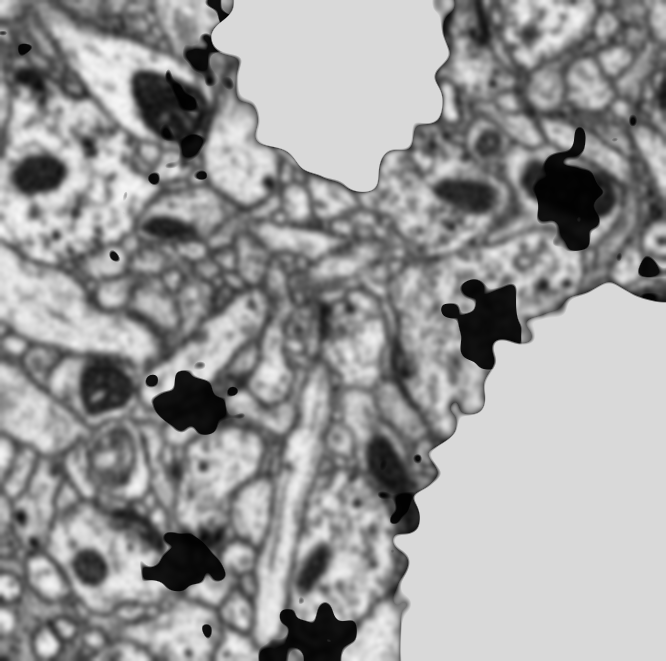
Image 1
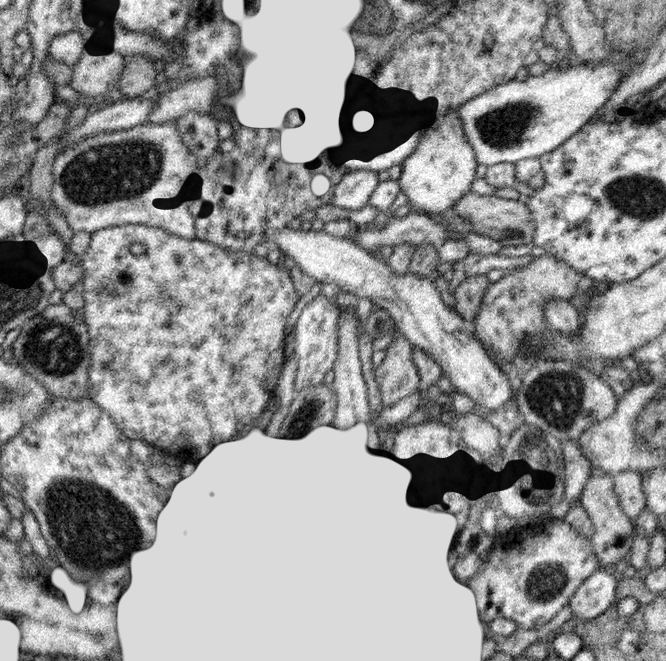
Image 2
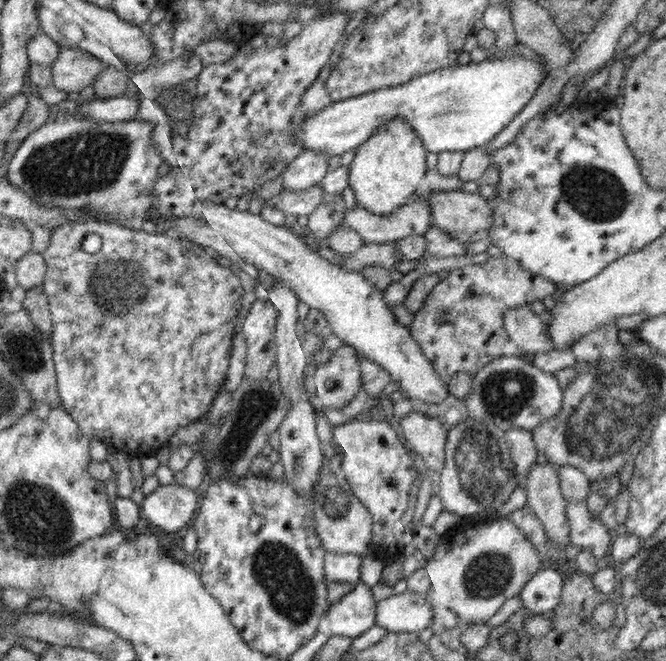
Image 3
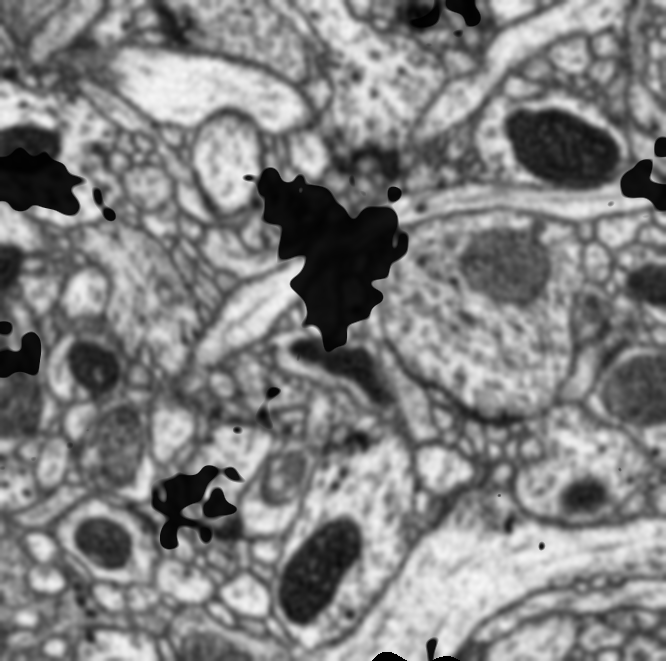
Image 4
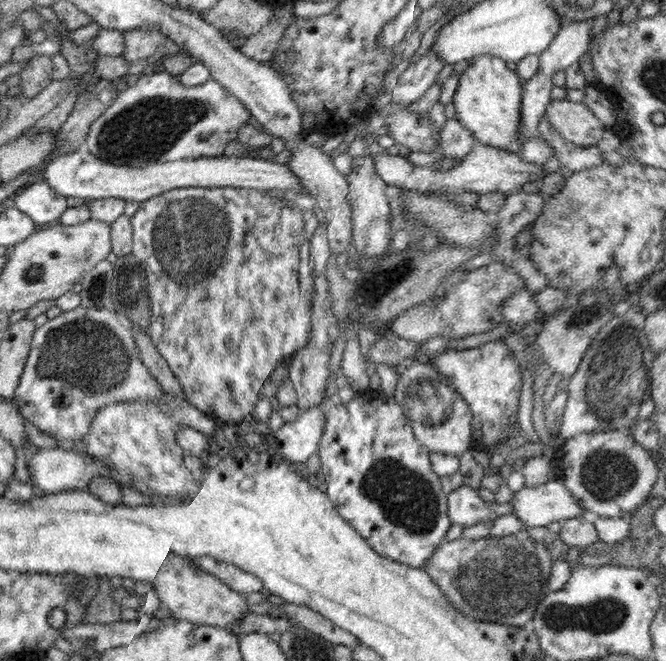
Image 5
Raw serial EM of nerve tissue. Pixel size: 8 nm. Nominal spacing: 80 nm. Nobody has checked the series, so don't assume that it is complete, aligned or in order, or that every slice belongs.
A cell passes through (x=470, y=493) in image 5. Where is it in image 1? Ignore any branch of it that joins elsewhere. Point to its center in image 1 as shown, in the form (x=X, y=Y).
(x=236, y=611)

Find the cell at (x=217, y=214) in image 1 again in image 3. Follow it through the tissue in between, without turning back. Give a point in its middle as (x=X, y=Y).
(x=467, y=218)

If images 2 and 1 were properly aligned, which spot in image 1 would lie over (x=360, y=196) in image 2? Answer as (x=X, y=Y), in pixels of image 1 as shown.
(x=319, y=197)

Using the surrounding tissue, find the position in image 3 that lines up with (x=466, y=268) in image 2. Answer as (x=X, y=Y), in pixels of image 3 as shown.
(x=412, y=270)

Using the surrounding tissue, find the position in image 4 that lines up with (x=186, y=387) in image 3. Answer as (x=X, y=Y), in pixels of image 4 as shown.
(x=433, y=347)

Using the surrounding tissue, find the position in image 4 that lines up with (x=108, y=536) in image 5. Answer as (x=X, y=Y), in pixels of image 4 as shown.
(x=622, y=547)

